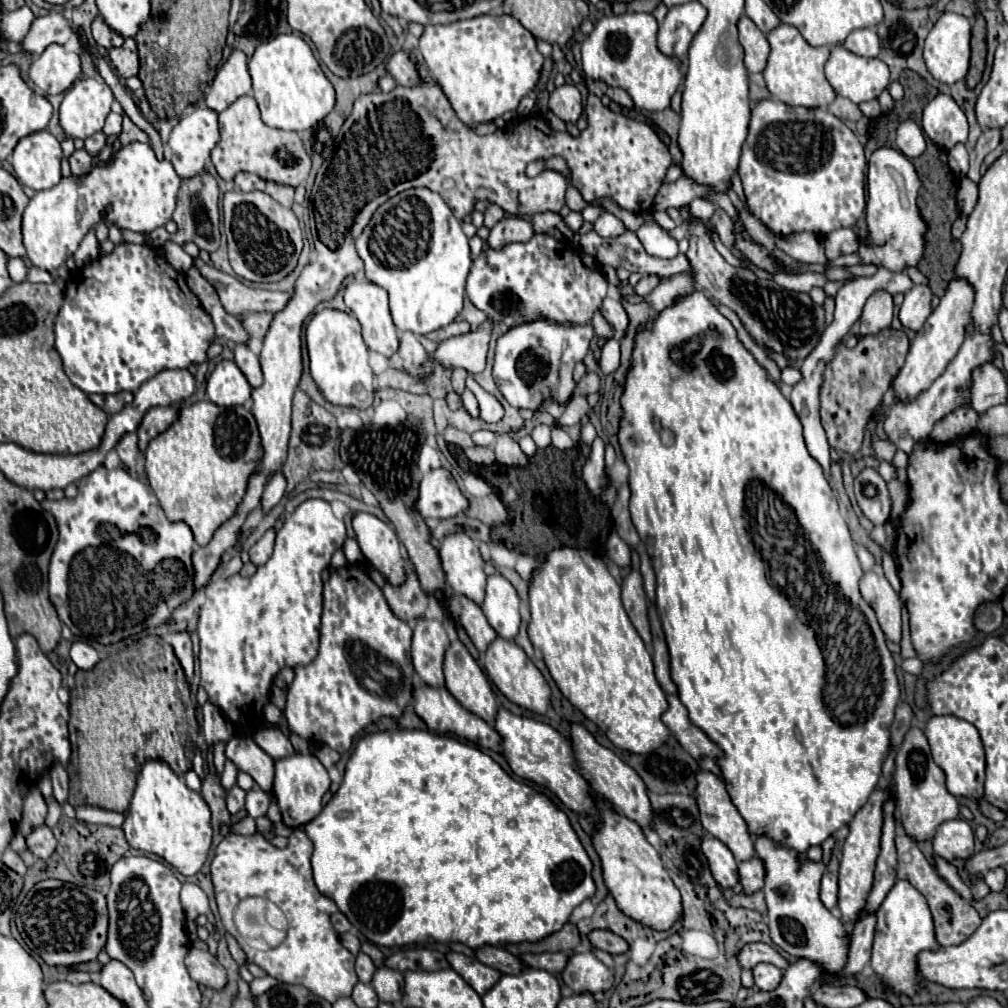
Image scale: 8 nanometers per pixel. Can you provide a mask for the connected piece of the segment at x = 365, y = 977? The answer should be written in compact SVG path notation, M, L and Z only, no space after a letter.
M360 951L360 953L356 955L356 973L358 973L358 979L360 979L362 983L370 983L374 971L376 971L376 967L374 967L372 959L370 959L366 953Z

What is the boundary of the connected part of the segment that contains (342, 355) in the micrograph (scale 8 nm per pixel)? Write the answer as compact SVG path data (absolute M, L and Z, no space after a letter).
M322 309L306 327L310 373L326 401L340 407L368 409L374 401L374 373L368 363L368 347L354 315L336 309Z

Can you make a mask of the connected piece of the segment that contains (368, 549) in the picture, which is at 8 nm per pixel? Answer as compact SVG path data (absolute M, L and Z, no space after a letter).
M356 513L352 527L364 557L384 575L390 585L406 581L406 561L394 529L370 513Z

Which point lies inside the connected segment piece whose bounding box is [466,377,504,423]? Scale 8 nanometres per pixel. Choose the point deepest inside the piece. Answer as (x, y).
(491, 410)

